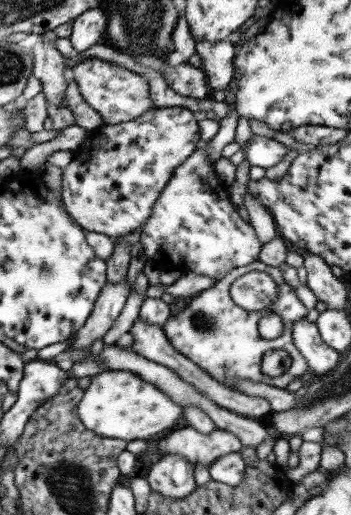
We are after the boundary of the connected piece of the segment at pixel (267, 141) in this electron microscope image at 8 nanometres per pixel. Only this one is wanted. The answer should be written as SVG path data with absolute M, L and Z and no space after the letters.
M252 135L246 141L243 157L245 157L250 166L256 165L256 167L262 167L262 169L266 170L268 167L276 165L289 150L272 138Z

